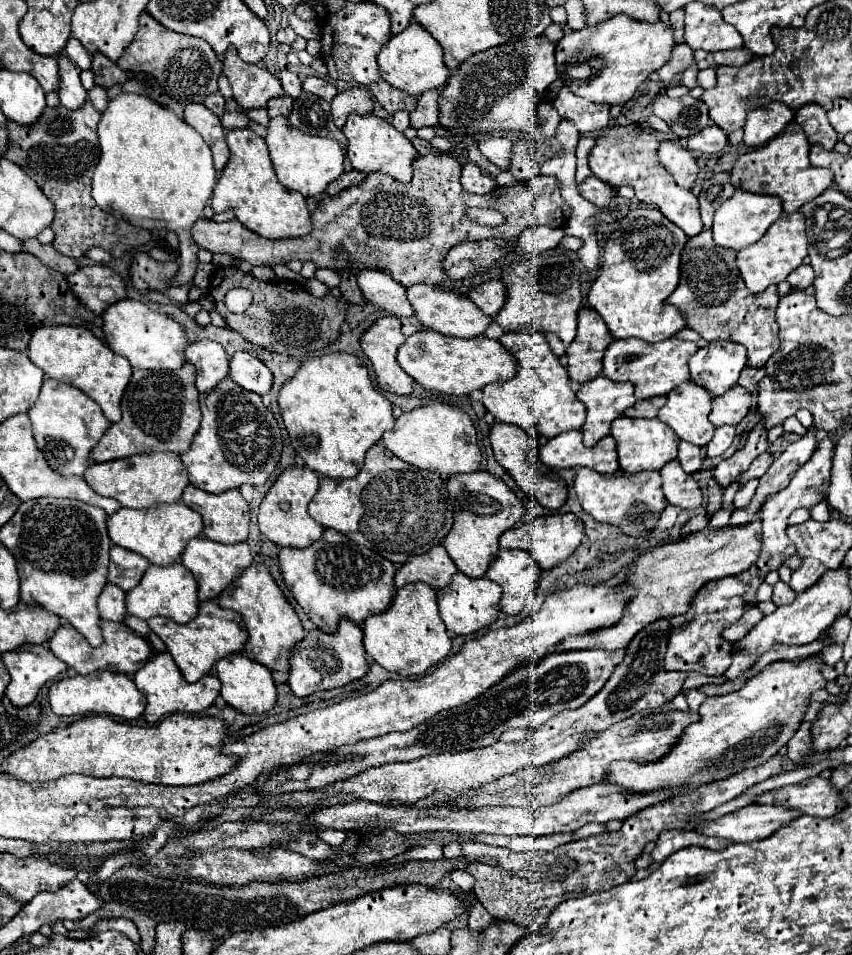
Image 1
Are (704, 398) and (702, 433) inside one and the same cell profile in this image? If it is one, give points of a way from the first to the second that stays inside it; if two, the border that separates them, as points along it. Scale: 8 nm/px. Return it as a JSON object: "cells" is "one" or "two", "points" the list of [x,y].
{"cells":"one","points":[[699,427]]}

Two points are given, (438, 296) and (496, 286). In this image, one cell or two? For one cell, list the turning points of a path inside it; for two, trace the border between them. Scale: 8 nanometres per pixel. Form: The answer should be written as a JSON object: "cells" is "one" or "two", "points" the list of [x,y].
{"cells":"two","points":[[466,293],[466,295],[476,304],[476,307],[478,307],[478,309],[480,309],[482,313],[489,315],[492,319]]}

